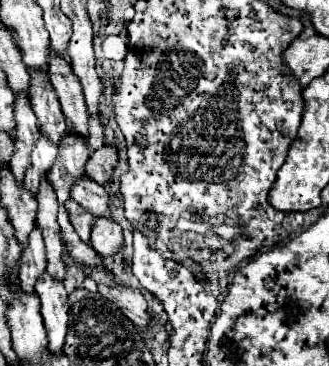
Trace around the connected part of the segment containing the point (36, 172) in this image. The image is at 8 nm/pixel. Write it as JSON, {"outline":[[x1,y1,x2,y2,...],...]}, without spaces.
{"outline":[[40,137,40,141,34,145,32,153,30,153,30,159,32,159,32,167,26,171,26,177,24,177,24,187,26,191,30,191,32,195,38,195,38,185,40,181,48,175,54,159,56,159,56,147]]}

